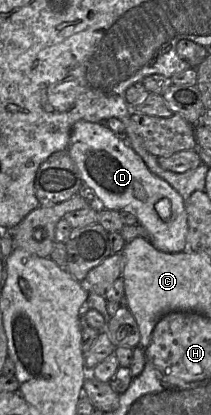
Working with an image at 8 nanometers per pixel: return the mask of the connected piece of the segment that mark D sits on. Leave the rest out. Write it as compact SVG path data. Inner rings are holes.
M77 121L70 134L67 151L80 176L104 207L129 211L148 232L148 240L159 251L178 253L187 250L187 213L182 196L165 180L152 173L143 159L117 137L105 123Z

